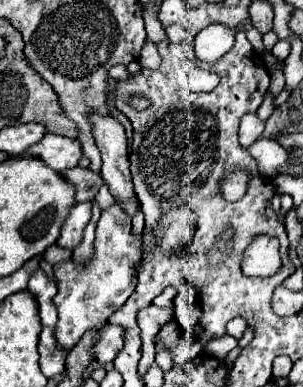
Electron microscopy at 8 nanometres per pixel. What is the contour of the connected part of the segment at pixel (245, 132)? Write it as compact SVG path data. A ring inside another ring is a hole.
M245 114L239 126L239 144L243 148L249 148L261 136L263 128L265 128L265 122L261 122L255 114Z

